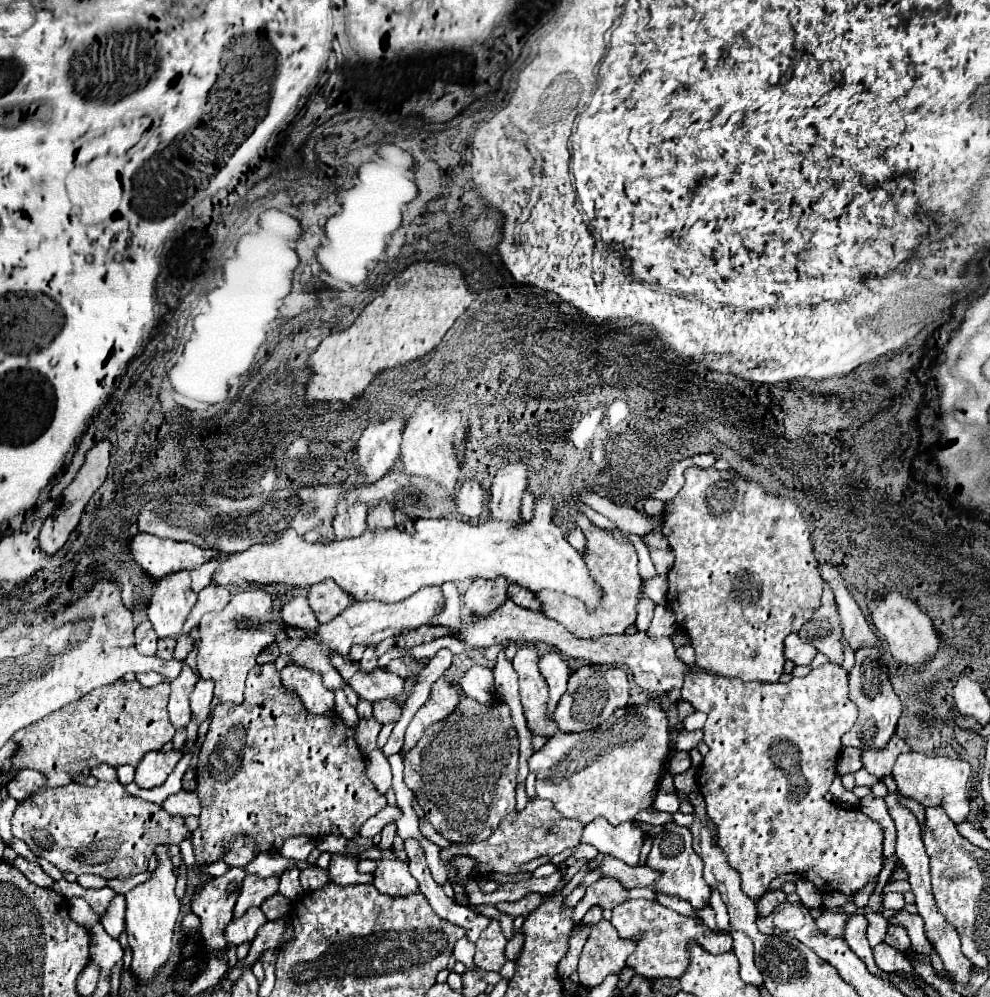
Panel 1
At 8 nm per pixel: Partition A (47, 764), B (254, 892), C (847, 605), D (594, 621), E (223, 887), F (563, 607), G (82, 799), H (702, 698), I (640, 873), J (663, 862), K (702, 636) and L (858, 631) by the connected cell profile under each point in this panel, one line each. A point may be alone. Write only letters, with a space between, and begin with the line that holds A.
A
B
C L
D F
E
G
H
I
J
K

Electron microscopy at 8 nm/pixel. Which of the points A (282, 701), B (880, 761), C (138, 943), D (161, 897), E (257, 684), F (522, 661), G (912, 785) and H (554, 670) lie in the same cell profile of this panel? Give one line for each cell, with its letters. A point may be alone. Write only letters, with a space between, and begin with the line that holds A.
A E
B
C D
F
G
H

